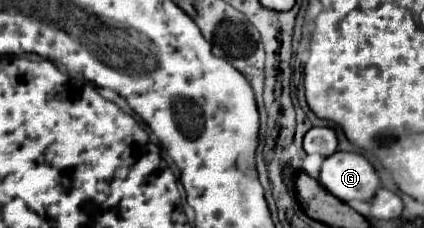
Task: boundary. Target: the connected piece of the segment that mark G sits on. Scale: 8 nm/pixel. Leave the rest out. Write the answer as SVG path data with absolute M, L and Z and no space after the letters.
M336 152L324 158L318 180L330 194L344 202L370 202L380 186L370 162L354 152Z

